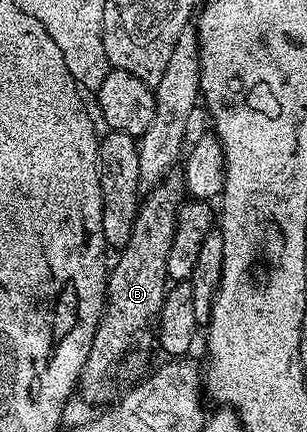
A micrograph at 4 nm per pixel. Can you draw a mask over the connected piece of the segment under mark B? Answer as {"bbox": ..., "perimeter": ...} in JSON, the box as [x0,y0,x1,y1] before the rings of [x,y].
{"bbox":[78,172,186,402],"perimeter":[[[173,172],[165,176],[164,179],[158,183],[158,185],[151,187],[143,195],[140,210],[136,214],[136,219],[134,220],[134,232],[130,232],[130,240],[126,245],[119,251],[120,259],[113,261],[111,263],[110,269],[108,271],[108,293],[104,295],[104,311],[102,316],[98,320],[98,328],[94,332],[94,344],[90,344],[90,356],[86,356],[86,364],[82,368],[80,373],[80,384],[78,387],[78,394],[81,394],[88,402],[104,402],[108,398],[108,393],[112,390],[112,377],[116,374],[116,365],[119,362],[123,363],[127,359],[130,351],[133,349],[132,341],[143,332],[144,329],[149,329],[150,323],[159,315],[160,309],[162,308],[162,300],[164,299],[164,291],[168,289],[170,285],[170,279],[168,273],[166,272],[166,256],[170,254],[170,244],[174,242],[174,228],[176,227],[176,217],[178,216],[178,208],[180,203],[185,201],[186,191],[184,188],[184,179],[179,173]]]}

